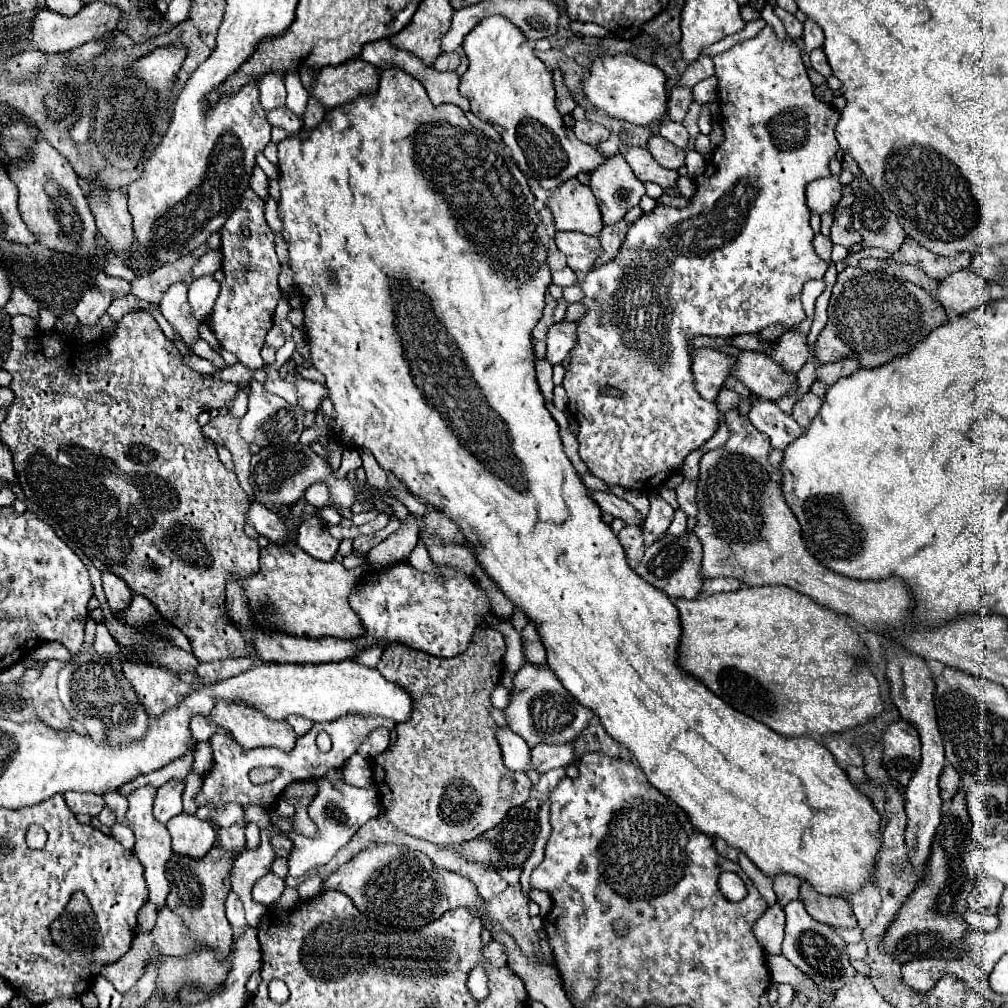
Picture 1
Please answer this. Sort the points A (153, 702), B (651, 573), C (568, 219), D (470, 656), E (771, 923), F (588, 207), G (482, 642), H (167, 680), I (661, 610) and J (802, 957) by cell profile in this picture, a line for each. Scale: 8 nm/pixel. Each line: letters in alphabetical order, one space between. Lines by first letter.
A H
B
C F
D G
E
I
J

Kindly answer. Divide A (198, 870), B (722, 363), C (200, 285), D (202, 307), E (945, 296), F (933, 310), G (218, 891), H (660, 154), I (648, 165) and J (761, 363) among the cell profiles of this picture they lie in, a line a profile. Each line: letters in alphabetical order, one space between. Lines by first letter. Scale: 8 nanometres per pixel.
A G
B
C D
E
F
H
I
J

